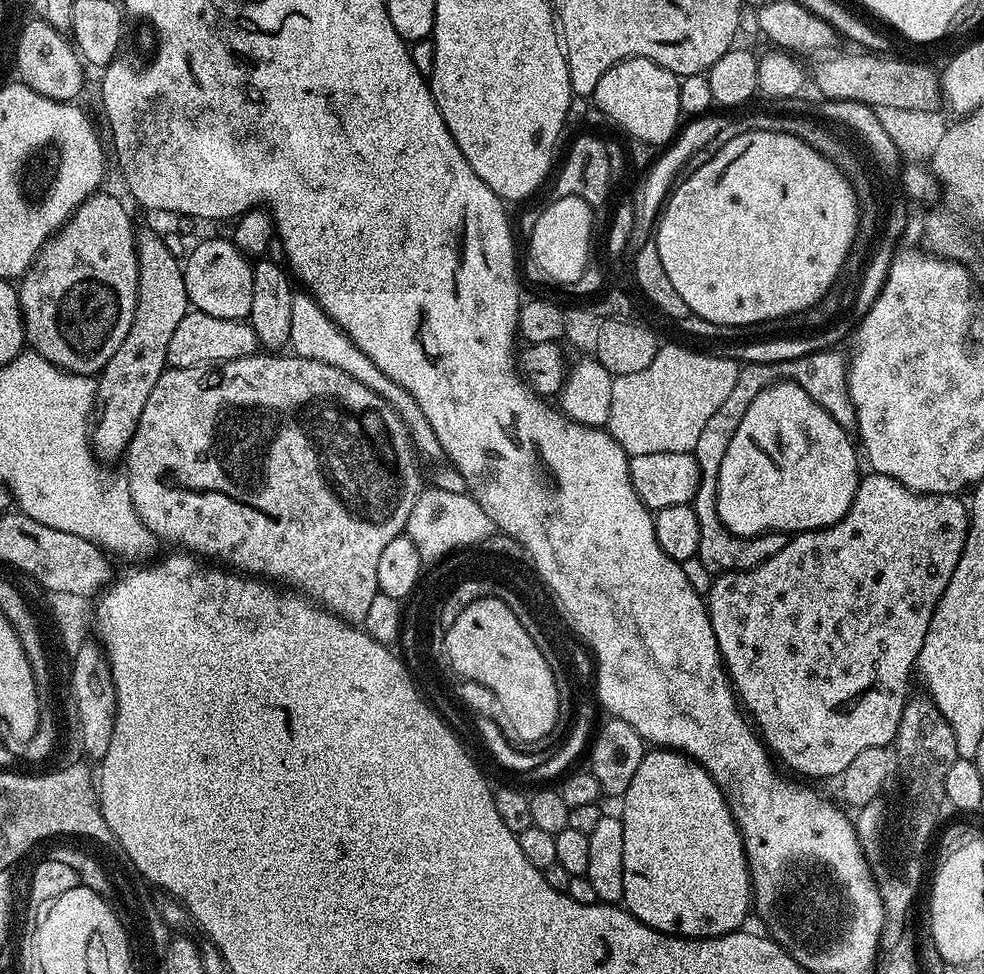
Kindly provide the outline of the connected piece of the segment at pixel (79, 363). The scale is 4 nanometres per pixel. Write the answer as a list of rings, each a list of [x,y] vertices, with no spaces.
[[[104,190],[88,196],[64,227],[44,245],[36,263],[19,277],[18,295],[20,313],[24,319],[24,339],[27,347],[46,358],[63,372],[95,377],[114,358],[114,350],[122,346],[126,330],[136,309],[138,290],[138,258],[136,233],[132,218],[116,196],[107,196]]]

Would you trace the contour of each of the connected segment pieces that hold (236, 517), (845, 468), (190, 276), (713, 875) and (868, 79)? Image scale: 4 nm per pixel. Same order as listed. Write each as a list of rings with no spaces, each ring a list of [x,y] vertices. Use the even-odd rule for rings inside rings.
[[[257,354],[225,360],[213,368],[169,367],[165,370],[154,385],[146,410],[142,410],[142,418],[138,418],[134,438],[128,444],[128,489],[138,518],[142,518],[142,522],[161,541],[169,540],[172,546],[179,546],[200,558],[217,556],[221,565],[231,566],[241,574],[279,582],[342,620],[360,622],[379,592],[378,562],[382,550],[405,531],[415,500],[422,491],[421,461],[414,455],[414,445],[404,420],[385,400],[378,398],[374,390],[366,390],[366,386],[350,378],[350,374],[342,374],[342,370],[326,366],[326,362],[314,362],[295,354],[284,355]]]
[[[791,382],[769,383],[739,417],[734,438],[726,446],[726,458],[722,458],[722,470],[718,470],[716,505],[722,526],[735,536],[760,536],[764,532],[799,534],[834,526],[850,510],[862,479],[856,461],[858,448],[848,436],[851,436],[849,429],[822,410],[802,386]]]
[[[231,239],[204,240],[187,253],[183,261],[184,281],[189,305],[197,312],[205,312],[223,320],[247,321],[251,314],[253,295],[252,267],[249,257],[236,249]]]
[[[653,747],[645,751],[642,762],[638,762],[638,770],[630,786],[622,797],[624,812],[622,819],[622,886],[624,887],[623,907],[627,908],[633,916],[637,916],[643,924],[650,926],[656,932],[665,932],[667,936],[682,936],[685,938],[707,938],[710,936],[725,936],[727,932],[734,932],[745,927],[744,919],[748,912],[753,911],[752,874],[748,870],[748,859],[744,853],[744,840],[732,816],[728,799],[724,792],[714,782],[714,778],[696,760],[685,756],[683,752],[673,752],[671,748]]]
[[[829,51],[821,55],[820,60],[810,68],[810,80],[816,83],[824,100],[853,100],[870,105],[889,106],[903,110],[937,111],[942,104],[939,73],[926,64],[910,60],[880,58],[878,54]],[[864,55],[864,56],[863,56]]]

